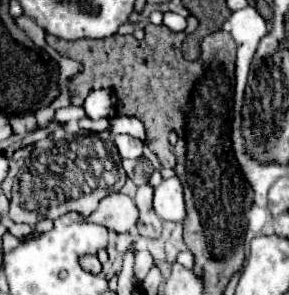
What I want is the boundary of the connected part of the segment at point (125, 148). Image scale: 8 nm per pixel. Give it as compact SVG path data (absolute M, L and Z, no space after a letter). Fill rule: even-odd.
M113 134L113 142L117 146L117 152L121 158L139 158L143 152L143 142L137 138L131 138L127 134Z

